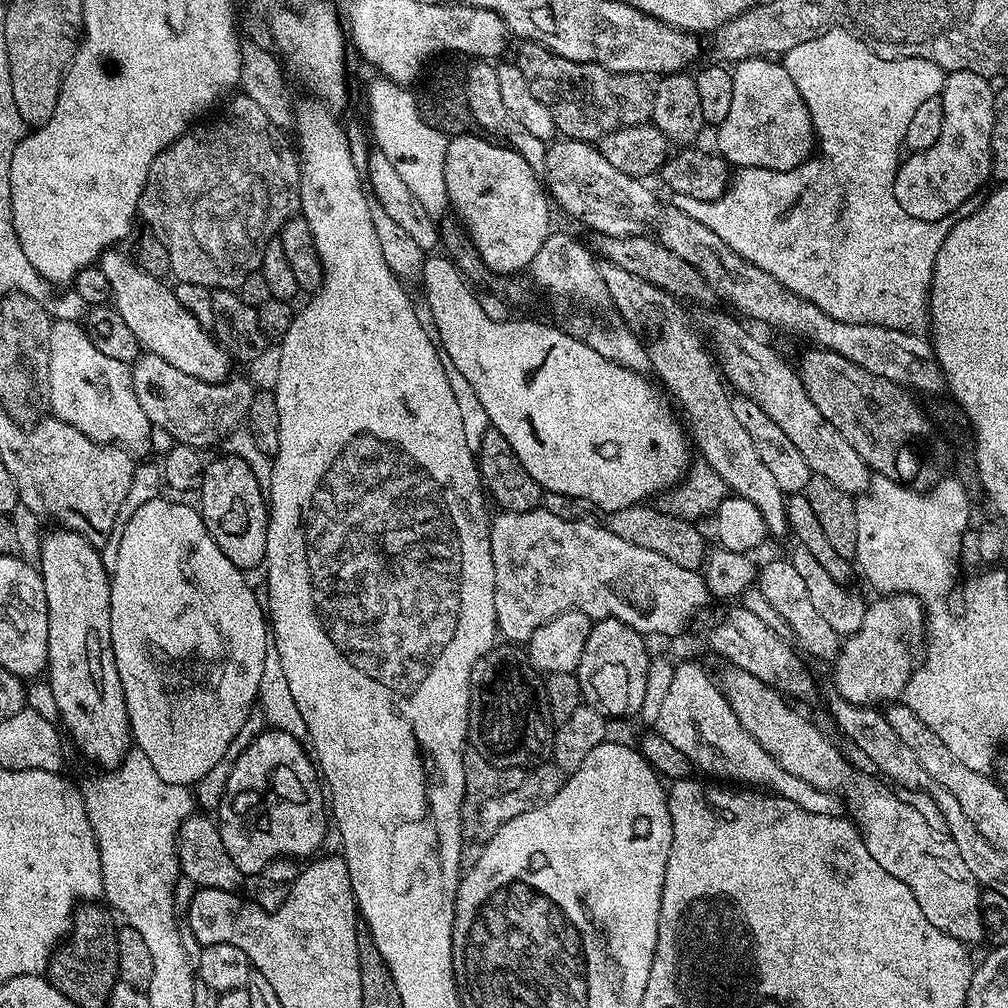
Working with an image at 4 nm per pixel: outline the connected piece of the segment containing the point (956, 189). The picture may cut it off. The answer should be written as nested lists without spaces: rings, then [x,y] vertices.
[[[970,70],[949,72],[944,77],[944,90],[939,98],[942,102],[942,134],[938,142],[921,152],[913,152],[903,157],[898,169],[898,191],[896,201],[919,220],[943,220],[951,217],[984,183],[989,183],[992,174],[992,151],[990,134],[994,134],[994,102],[996,92],[991,88],[989,77],[970,74]]]

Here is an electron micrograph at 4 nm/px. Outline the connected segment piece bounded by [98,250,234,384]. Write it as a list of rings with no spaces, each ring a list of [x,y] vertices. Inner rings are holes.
[[[109,250],[103,253],[98,261],[98,266],[106,278],[108,288],[112,291],[111,307],[115,308],[118,314],[122,314],[122,322],[126,322],[126,326],[130,326],[141,349],[145,353],[170,362],[170,366],[174,366],[174,370],[178,370],[182,374],[190,374],[190,378],[198,378],[202,382],[211,384],[220,384],[223,380],[229,379],[233,375],[234,361],[231,354],[217,342],[211,331],[201,327],[197,319],[186,310],[186,306],[182,306],[182,302],[178,302],[175,291],[164,285],[165,281],[161,277],[146,274],[146,270],[142,270],[131,255],[124,253],[123,256],[122,253],[116,251],[120,250]]]

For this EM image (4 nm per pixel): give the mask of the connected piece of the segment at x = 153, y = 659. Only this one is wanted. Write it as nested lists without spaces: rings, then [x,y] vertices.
[[[157,498],[146,502],[135,511],[130,522],[126,523],[122,534],[121,546],[118,549],[117,568],[110,572],[112,593],[110,594],[110,638],[114,650],[114,662],[118,670],[118,678],[122,682],[122,694],[126,698],[126,710],[132,727],[132,738],[135,747],[150,758],[154,770],[158,770],[158,778],[162,782],[195,786],[217,762],[222,762],[230,742],[238,738],[238,730],[242,730],[242,722],[246,722],[249,712],[253,711],[259,694],[259,682],[262,681],[263,668],[270,657],[270,624],[266,619],[266,608],[256,597],[254,589],[248,585],[249,578],[226,558],[219,549],[218,542],[210,534],[203,518],[195,507],[179,504],[176,500]]]

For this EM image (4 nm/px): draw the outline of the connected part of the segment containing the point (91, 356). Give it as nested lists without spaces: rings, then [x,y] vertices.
[[[53,320],[50,330],[48,407],[55,419],[66,422],[99,444],[116,444],[141,458],[152,448],[154,429],[146,410],[138,406],[129,365],[109,358],[90,342],[85,325],[75,320]]]

